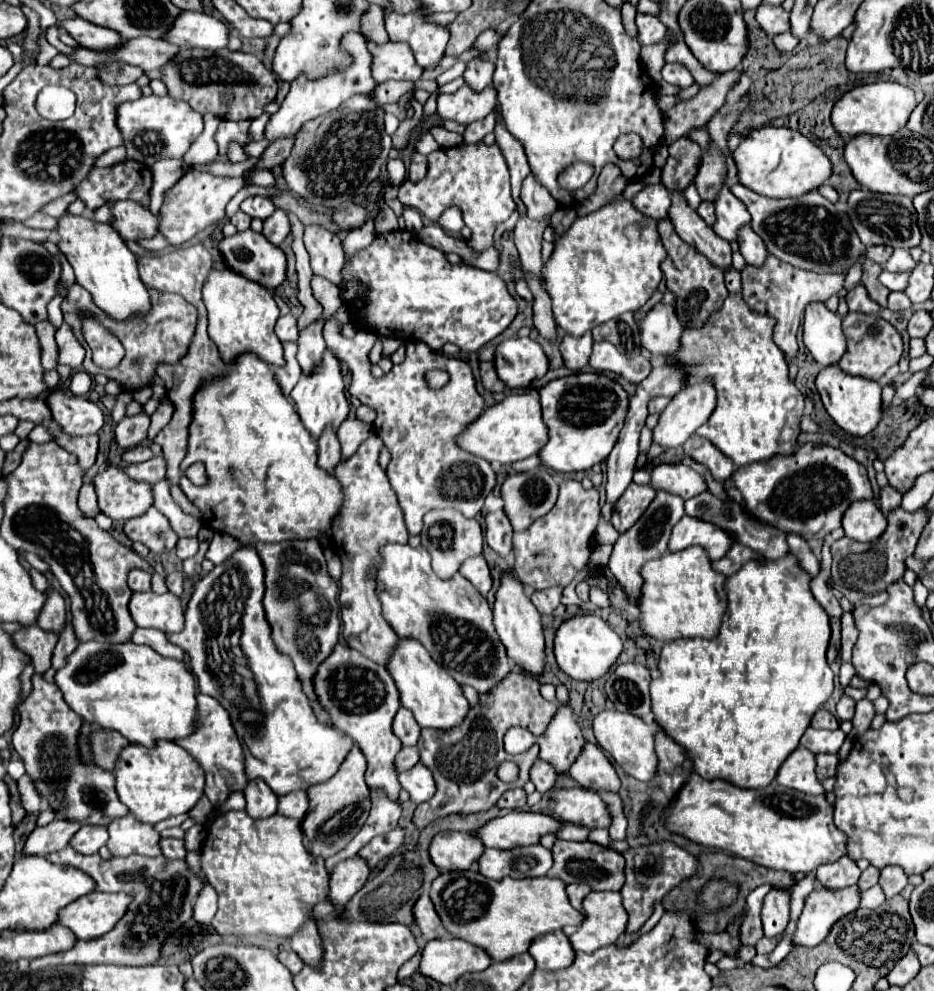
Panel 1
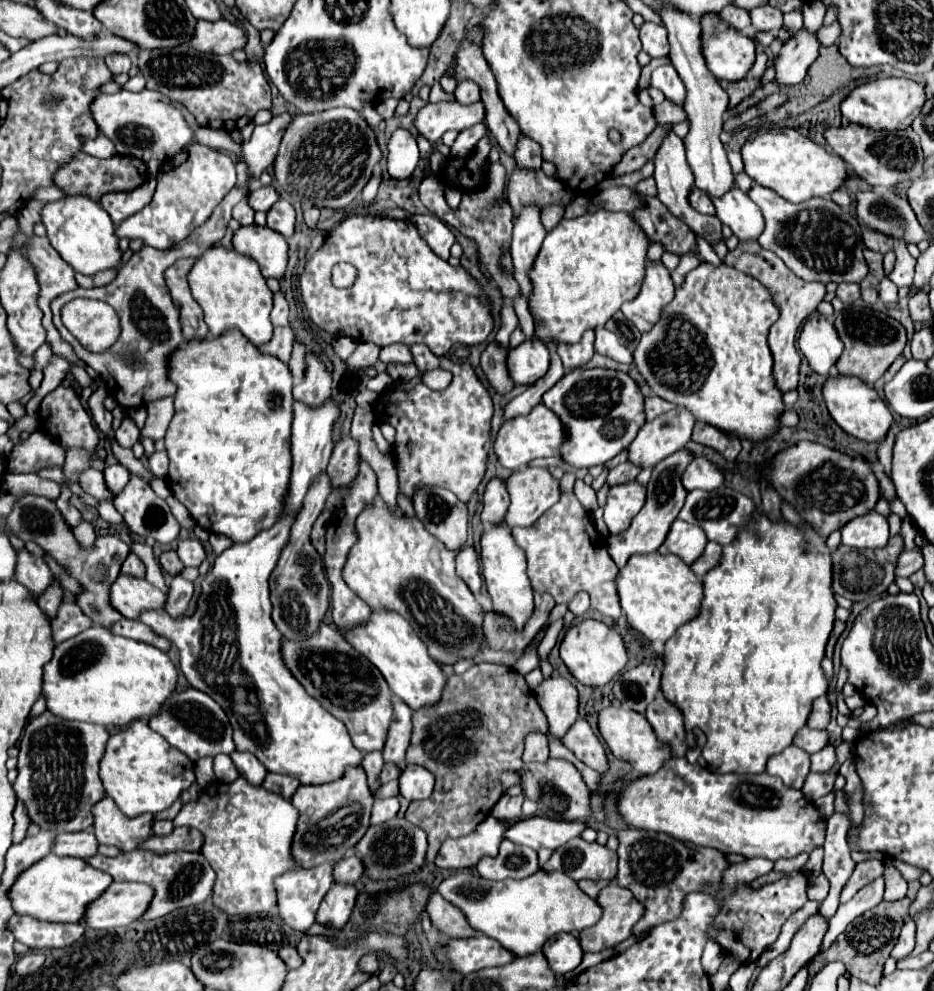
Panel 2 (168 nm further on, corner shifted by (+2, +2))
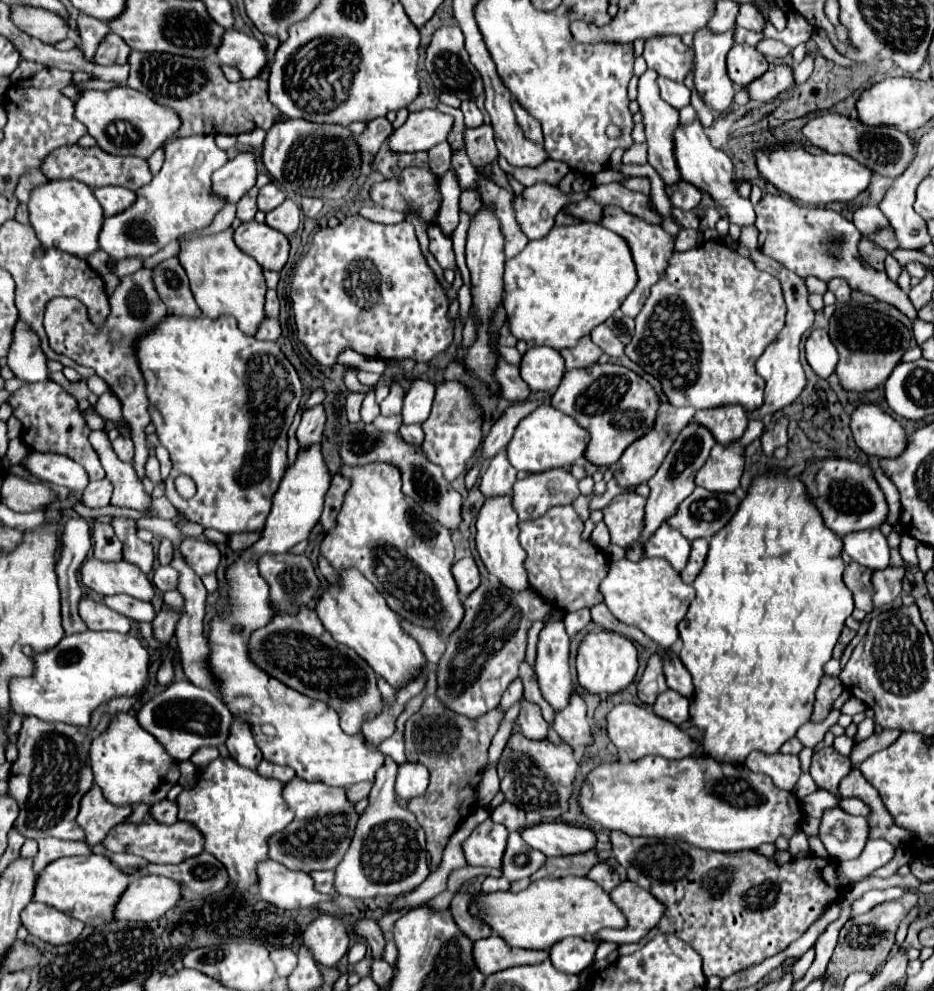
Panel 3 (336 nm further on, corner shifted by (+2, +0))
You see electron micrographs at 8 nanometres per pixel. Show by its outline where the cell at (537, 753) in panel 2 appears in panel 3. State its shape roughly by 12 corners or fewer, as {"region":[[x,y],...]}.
{"region":[[522,698],[518,724],[524,736],[542,740],[548,724],[536,704]]}

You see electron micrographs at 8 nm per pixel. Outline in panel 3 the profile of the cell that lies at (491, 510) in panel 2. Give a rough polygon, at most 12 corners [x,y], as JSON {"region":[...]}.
{"region":[[506,450],[490,460],[480,480],[486,498],[512,492],[516,468]]}

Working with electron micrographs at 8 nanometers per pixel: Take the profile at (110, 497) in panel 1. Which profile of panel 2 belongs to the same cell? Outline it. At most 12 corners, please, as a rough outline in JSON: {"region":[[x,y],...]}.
{"region":[[96,468],[80,476],[86,494],[100,502],[112,502],[116,496]]}

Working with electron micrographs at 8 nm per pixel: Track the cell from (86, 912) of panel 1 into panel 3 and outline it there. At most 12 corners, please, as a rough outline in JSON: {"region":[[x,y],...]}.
{"region":[[132,876],[116,920],[152,922],[182,900],[166,876]]}

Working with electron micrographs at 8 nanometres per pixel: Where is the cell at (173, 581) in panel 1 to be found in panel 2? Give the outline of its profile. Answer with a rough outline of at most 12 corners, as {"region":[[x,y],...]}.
{"region":[[164,552],[160,560],[162,570],[170,576],[184,568],[176,552]]}

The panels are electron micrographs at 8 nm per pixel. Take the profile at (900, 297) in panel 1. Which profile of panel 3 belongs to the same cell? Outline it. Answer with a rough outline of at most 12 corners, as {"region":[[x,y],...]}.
{"region":[[764,194],[760,252],[800,278],[850,288],[918,316],[906,292],[860,258],[838,212]]}

